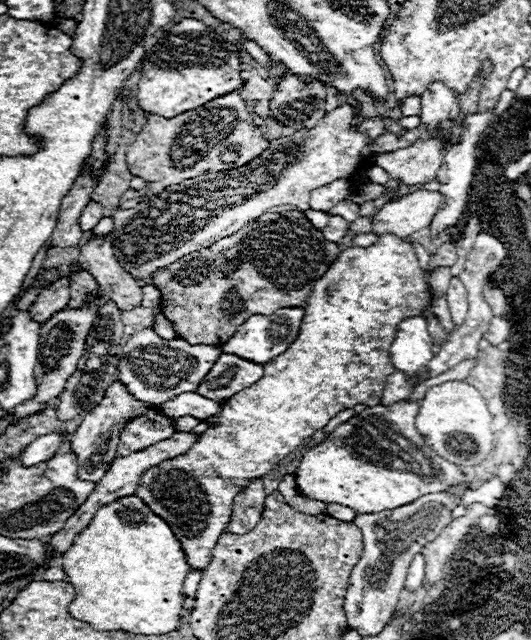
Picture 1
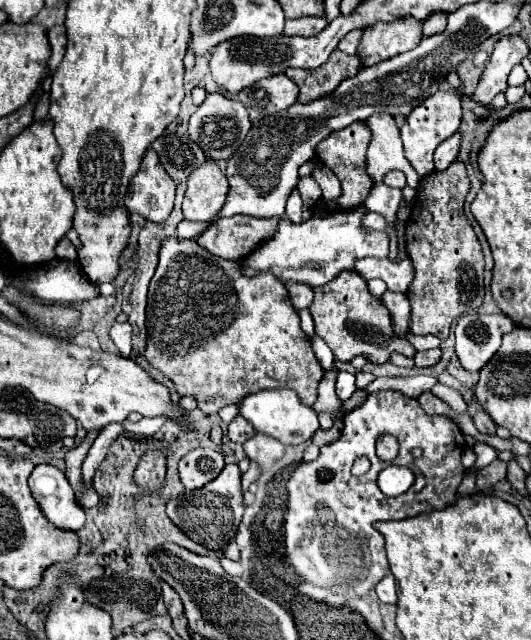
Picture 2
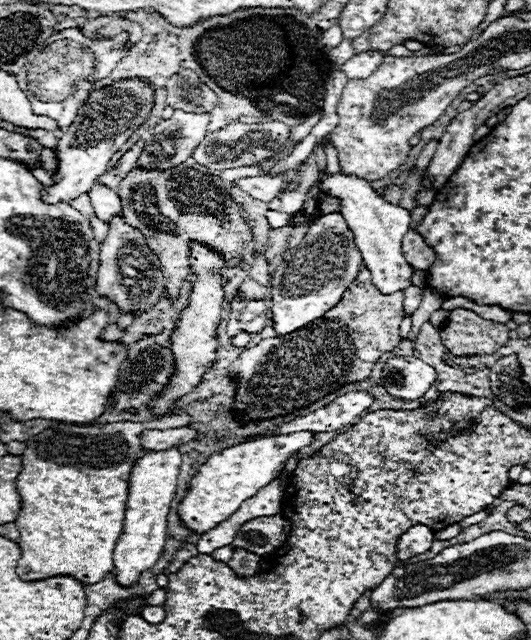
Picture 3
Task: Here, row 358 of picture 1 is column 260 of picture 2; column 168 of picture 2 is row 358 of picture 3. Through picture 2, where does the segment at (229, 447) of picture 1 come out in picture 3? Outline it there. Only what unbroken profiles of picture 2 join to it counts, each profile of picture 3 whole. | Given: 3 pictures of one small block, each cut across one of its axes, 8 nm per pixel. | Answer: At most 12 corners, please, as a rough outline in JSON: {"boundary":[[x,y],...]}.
{"boundary":[[360,268],[342,300],[228,368],[244,422],[366,382],[404,292]]}

